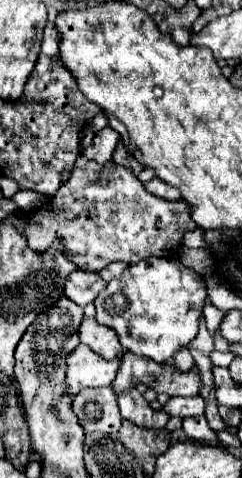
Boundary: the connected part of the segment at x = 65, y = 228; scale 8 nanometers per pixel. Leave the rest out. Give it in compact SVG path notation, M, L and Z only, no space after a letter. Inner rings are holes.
M80 153L76 163L74 163L74 169L72 169L68 183L62 185L58 189L58 193L48 203L44 203L38 211L32 213L30 223L18 221L16 227L20 227L20 231L28 237L28 245L32 249L44 251L58 237L66 247L66 255L80 269L100 271L102 267L106 267L112 261L124 261L128 265L136 265L142 259L152 257L152 255L170 255L170 253L174 255L176 251L182 249L180 247L182 235L186 231L194 231L196 223L192 223L188 205L182 199L180 201L166 201L166 199L148 195L144 185L126 167L120 167L112 161L96 163L96 161L86 159Z

